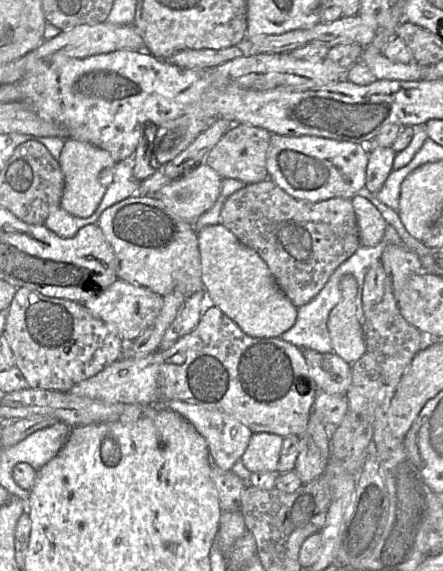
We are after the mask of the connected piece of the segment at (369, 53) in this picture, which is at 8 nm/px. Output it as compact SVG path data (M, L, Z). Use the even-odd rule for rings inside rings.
M372 46L363 49L360 62L373 72L377 80L418 81L422 79L423 66L414 61L393 62Z

